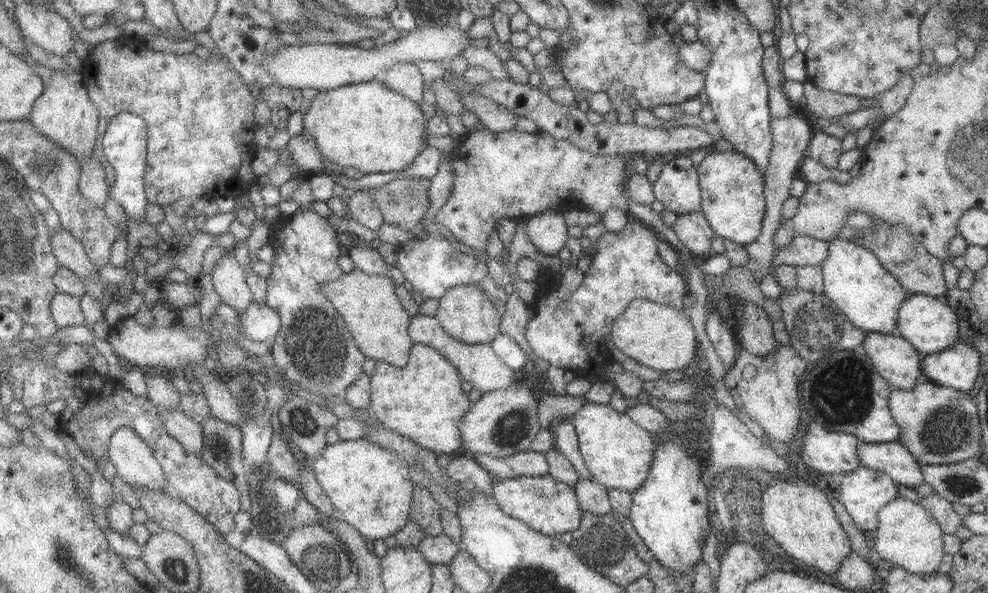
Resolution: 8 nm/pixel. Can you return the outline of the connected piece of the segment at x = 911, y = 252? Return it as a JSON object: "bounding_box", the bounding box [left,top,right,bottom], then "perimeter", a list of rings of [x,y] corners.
{"bounding_box":[854,218,946,297],"perimeter":[[[872,218],[873,226],[858,230],[854,242],[871,250],[878,260],[887,268],[910,295],[928,295],[940,297],[946,294],[946,278],[944,277],[944,261],[926,250],[912,231],[903,224],[890,225],[882,219]]]}

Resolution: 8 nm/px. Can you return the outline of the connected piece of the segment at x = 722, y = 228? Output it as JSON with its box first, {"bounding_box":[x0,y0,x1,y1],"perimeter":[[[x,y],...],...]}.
{"bounding_box":[697,148,766,244],"perimeter":[[[716,148],[709,150],[703,161],[697,165],[701,186],[701,213],[708,219],[712,230],[722,238],[736,244],[753,243],[760,235],[766,212],[765,177],[757,164],[748,156],[734,150]]]}

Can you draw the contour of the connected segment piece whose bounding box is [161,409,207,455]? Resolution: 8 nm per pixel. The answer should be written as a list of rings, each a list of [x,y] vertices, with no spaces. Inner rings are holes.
[[[181,409],[161,410],[161,415],[170,434],[179,438],[190,452],[203,454],[207,442],[206,430],[202,423],[196,422]]]

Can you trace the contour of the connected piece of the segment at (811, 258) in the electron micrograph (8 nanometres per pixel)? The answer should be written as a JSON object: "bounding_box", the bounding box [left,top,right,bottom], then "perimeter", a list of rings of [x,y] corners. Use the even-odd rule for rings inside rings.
{"bounding_box":[774,236,829,266],"perimeter":[[[797,236],[784,250],[776,250],[774,265],[816,266],[822,264],[829,253],[829,241]]]}

